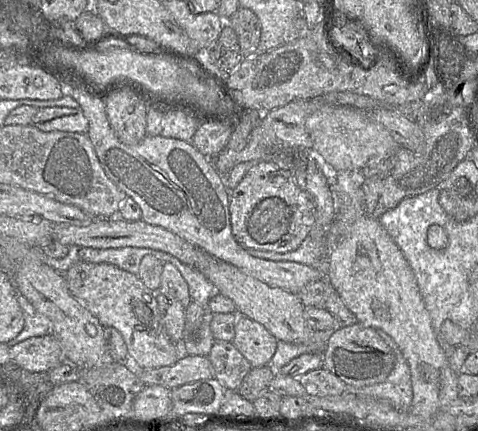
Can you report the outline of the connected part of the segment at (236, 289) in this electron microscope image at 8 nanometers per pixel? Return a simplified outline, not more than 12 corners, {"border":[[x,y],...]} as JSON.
{"border":[[198,247],[194,268],[278,341],[315,330],[298,294]]}

